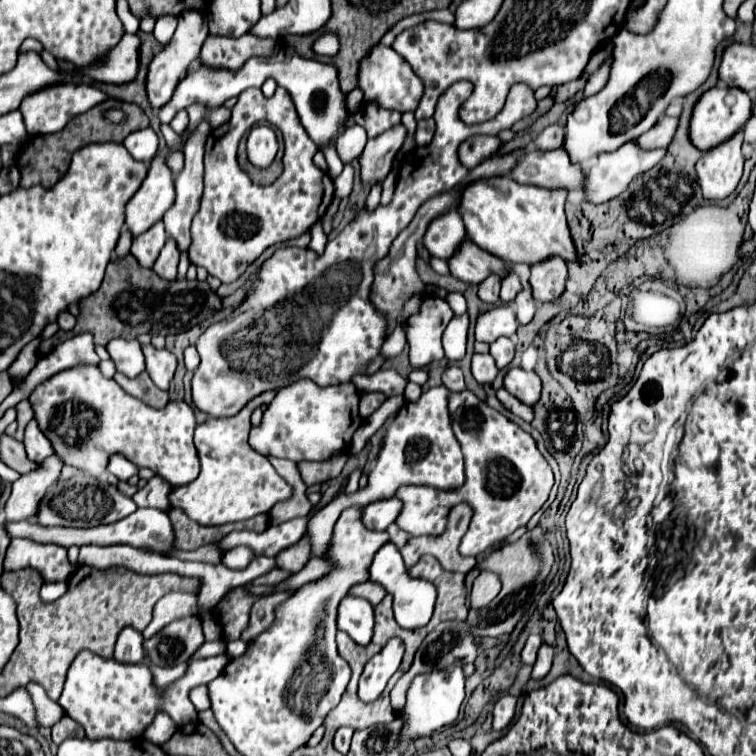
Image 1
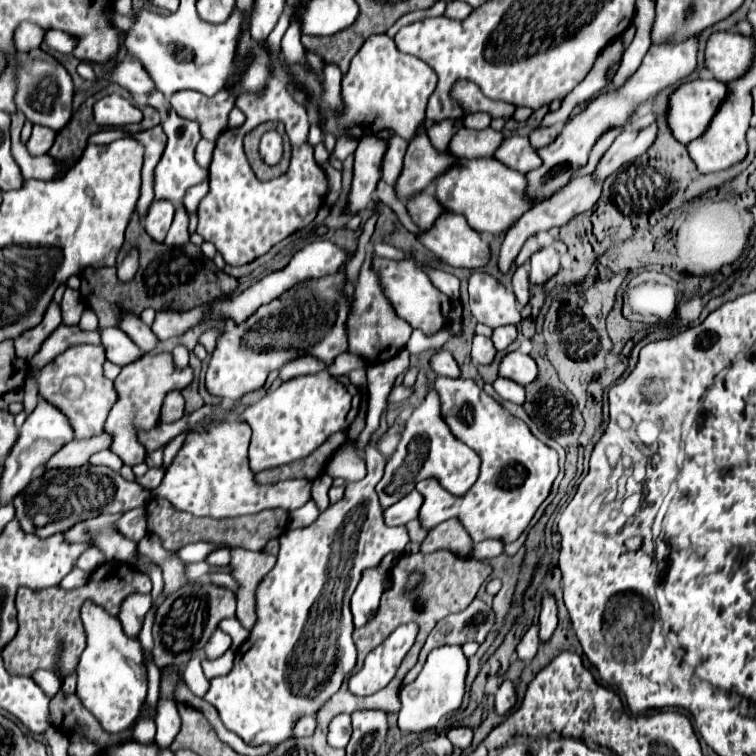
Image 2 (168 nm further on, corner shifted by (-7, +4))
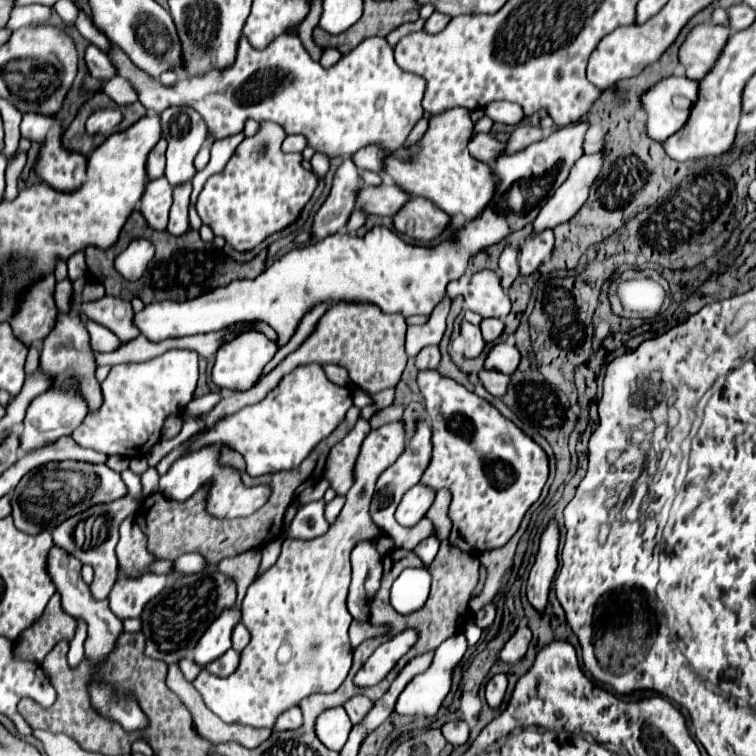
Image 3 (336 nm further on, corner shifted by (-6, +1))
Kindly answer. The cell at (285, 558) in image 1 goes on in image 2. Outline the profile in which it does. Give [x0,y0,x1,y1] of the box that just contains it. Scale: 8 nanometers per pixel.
[204,442,410,748]

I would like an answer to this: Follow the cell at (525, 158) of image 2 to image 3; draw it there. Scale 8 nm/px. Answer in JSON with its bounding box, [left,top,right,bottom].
[469,133,507,163]

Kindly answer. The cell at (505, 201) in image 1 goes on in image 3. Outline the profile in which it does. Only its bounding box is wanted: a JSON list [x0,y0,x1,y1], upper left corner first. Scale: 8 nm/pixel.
[385,109,499,221]

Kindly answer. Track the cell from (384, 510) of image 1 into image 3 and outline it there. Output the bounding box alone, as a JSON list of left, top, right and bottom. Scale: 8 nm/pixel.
[395,485,435,527]

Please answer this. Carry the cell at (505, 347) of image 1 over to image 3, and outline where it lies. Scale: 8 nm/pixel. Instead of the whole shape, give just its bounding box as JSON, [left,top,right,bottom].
[481,319,505,343]

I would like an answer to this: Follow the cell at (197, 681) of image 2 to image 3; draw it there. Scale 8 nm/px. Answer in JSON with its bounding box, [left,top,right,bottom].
[179,659,201,681]

